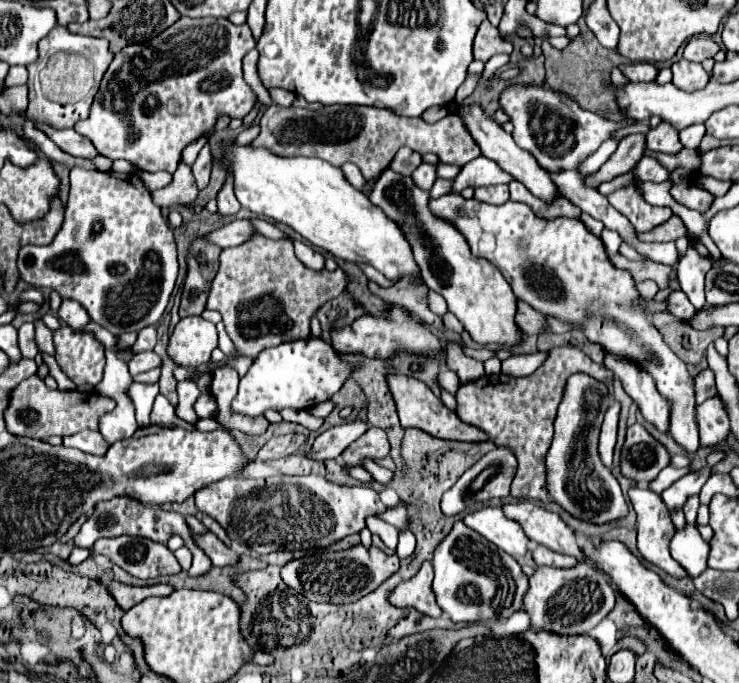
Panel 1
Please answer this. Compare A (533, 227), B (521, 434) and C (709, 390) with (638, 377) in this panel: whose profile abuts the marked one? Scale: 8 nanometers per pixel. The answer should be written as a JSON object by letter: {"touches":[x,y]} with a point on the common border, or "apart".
{"A":{"touches":[650,375]},"B":{"touches":[609,370]},"C":"apart"}

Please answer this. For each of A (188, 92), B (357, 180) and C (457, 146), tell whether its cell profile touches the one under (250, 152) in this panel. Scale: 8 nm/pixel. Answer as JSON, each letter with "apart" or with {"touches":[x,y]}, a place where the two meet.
{"A":"apart","B":{"touches":[348,180]},"C":{"touches":[295,156]}}

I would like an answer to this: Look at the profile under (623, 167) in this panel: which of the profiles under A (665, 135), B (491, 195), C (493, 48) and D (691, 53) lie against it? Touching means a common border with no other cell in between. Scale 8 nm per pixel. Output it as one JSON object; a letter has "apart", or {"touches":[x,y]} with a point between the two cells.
{"A":{"touches":[645,140]},"B":"apart","C":"apart","D":"apart"}

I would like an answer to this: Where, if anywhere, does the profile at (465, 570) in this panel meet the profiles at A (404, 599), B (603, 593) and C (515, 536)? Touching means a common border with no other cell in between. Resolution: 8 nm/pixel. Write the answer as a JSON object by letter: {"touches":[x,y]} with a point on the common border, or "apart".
{"A":{"touches":[433,591]},"B":{"touches":[525,593]},"C":{"touches":[488,540]}}

